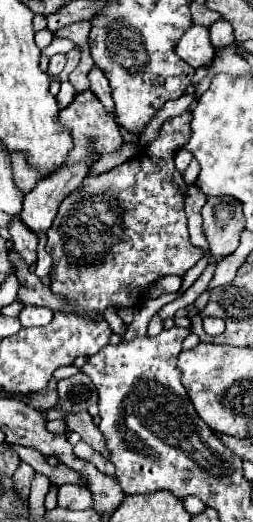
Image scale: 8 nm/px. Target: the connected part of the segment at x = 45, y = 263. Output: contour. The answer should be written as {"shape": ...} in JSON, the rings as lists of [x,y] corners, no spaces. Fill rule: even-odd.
{"shape":[[[40,235],[40,243],[38,243],[38,261],[36,261],[36,275],[38,277],[46,277],[50,273],[52,267],[52,257],[44,251],[44,243],[46,243],[46,235]]]}

